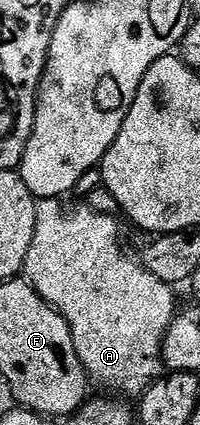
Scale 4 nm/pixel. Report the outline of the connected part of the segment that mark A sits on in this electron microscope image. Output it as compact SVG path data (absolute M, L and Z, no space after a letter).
M60 199L37 200L36 230L23 272L38 295L66 319L70 335L74 335L78 359L82 359L89 378L108 389L139 395L162 373L164 336L178 312L173 286L158 280L120 246L120 225L110 214L99 213L88 205L67 209L64 203Z

